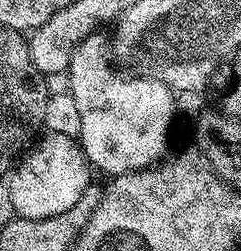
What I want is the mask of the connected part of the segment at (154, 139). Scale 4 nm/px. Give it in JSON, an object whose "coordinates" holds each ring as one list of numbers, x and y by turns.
{"coordinates":[[101,32,94,33,80,45,70,60,68,91,76,99,76,108,80,110,77,140,89,164,97,172,99,169,105,175,117,175,149,169,167,156,170,128,174,125,176,94,159,81,115,72,108,58,107,38,102,36]]}

